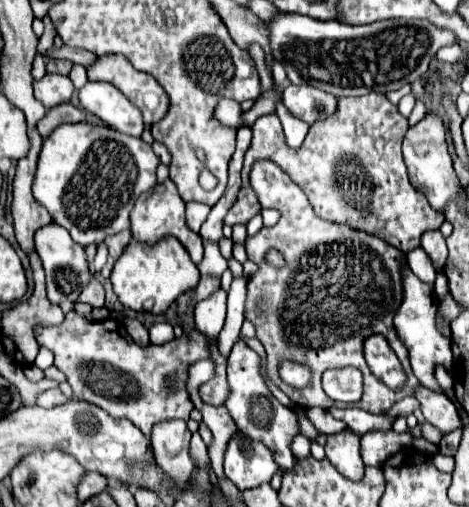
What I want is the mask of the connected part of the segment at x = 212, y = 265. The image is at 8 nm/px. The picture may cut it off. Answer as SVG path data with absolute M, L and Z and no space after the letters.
M204 239L204 259L202 259L202 263L198 265L200 273L208 271L208 273L214 273L214 275L220 277L226 267L228 267L228 261L222 257L218 243Z

